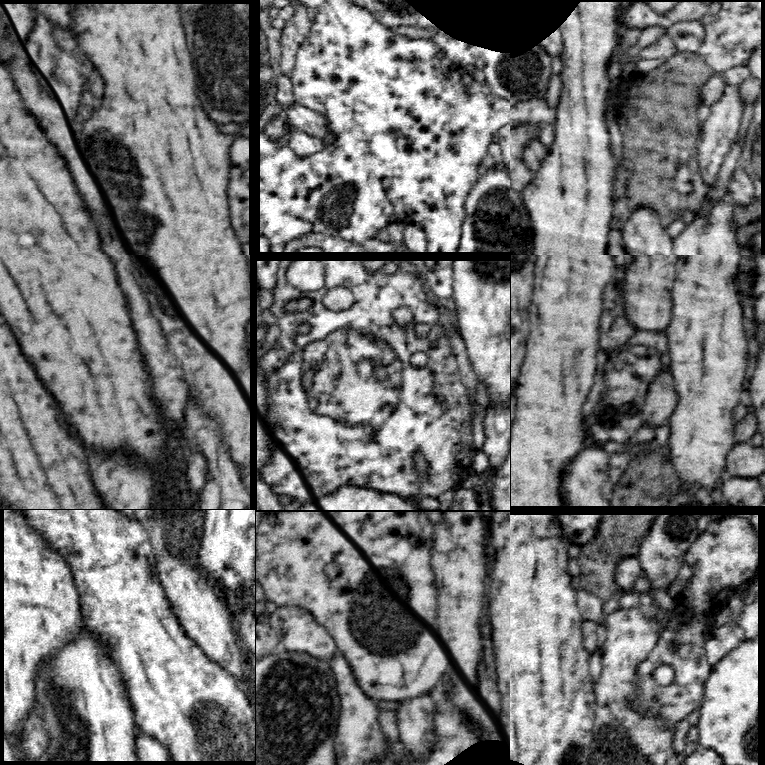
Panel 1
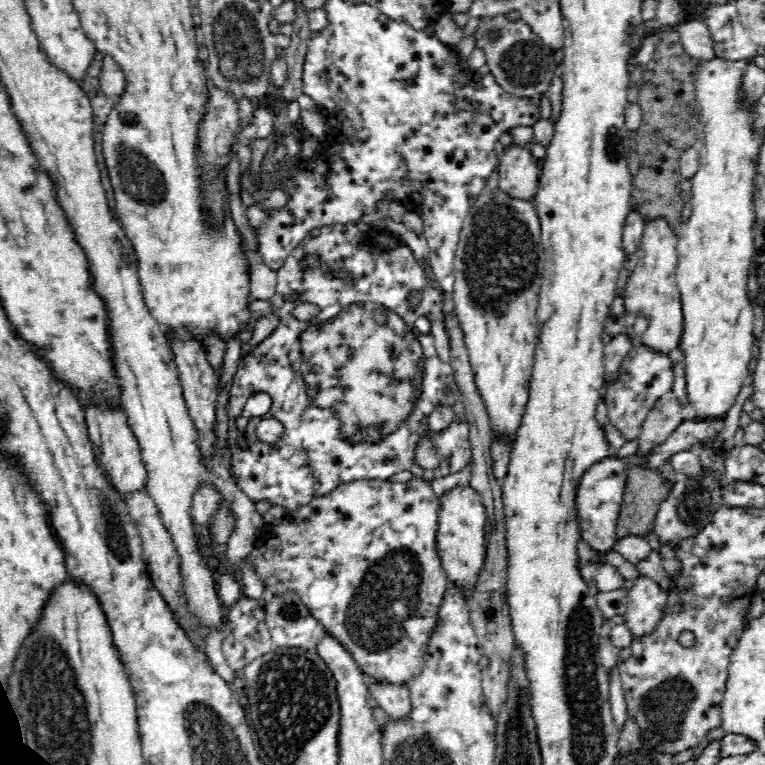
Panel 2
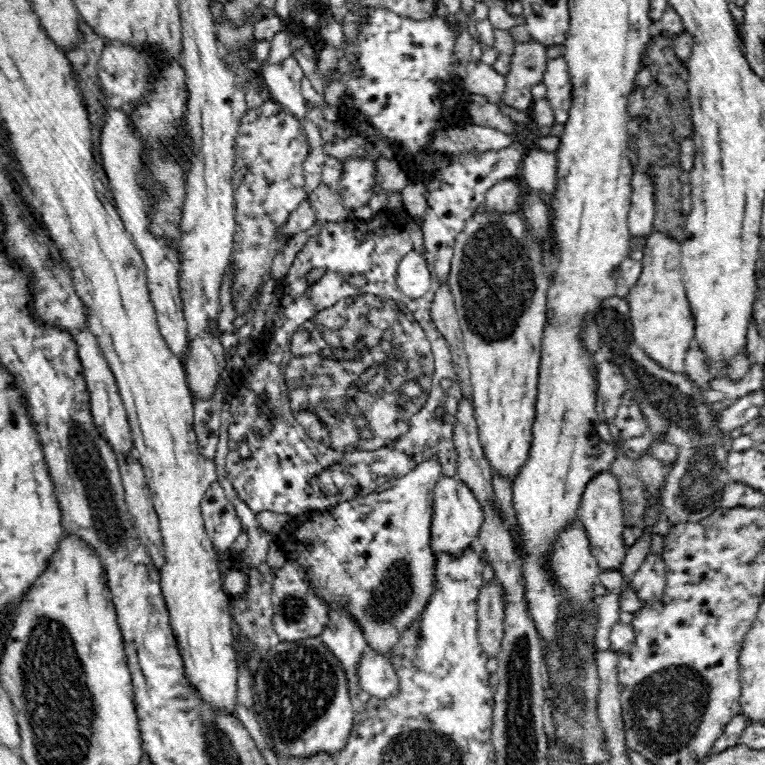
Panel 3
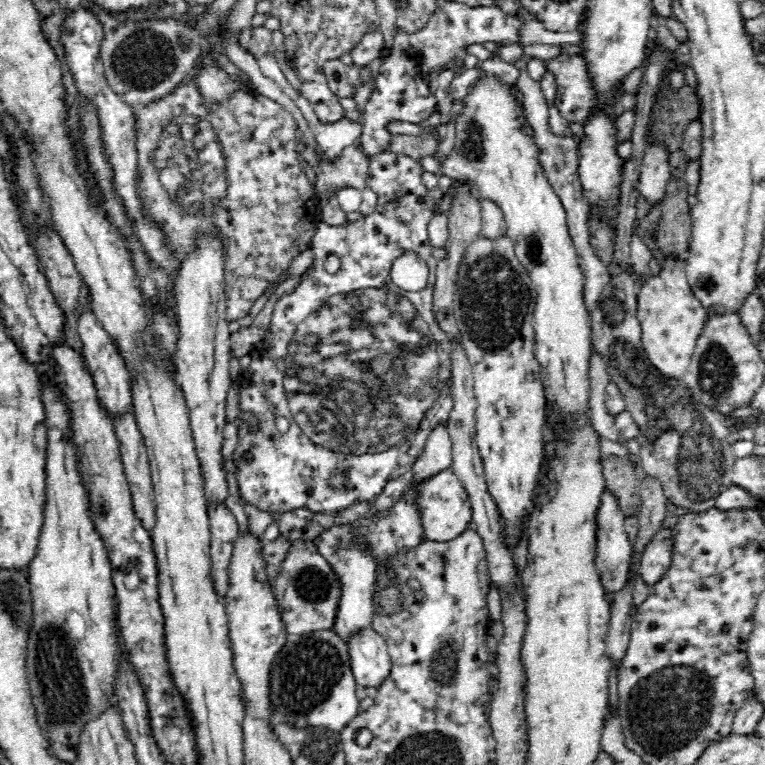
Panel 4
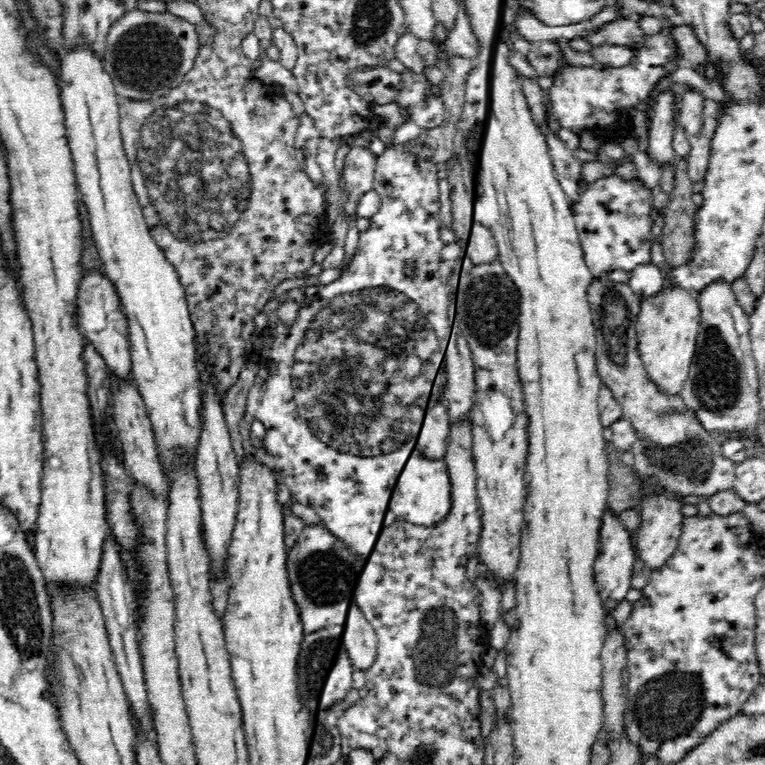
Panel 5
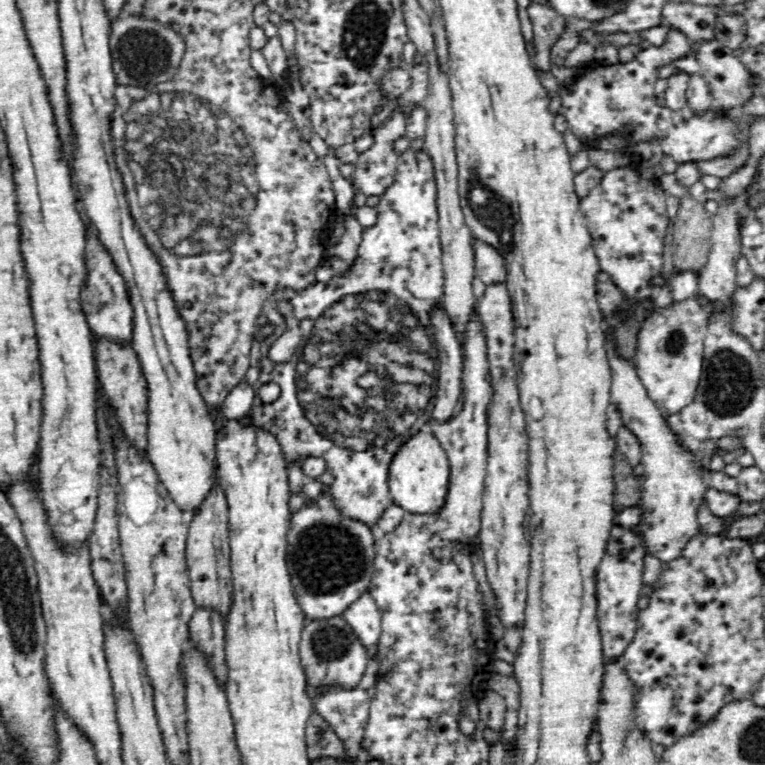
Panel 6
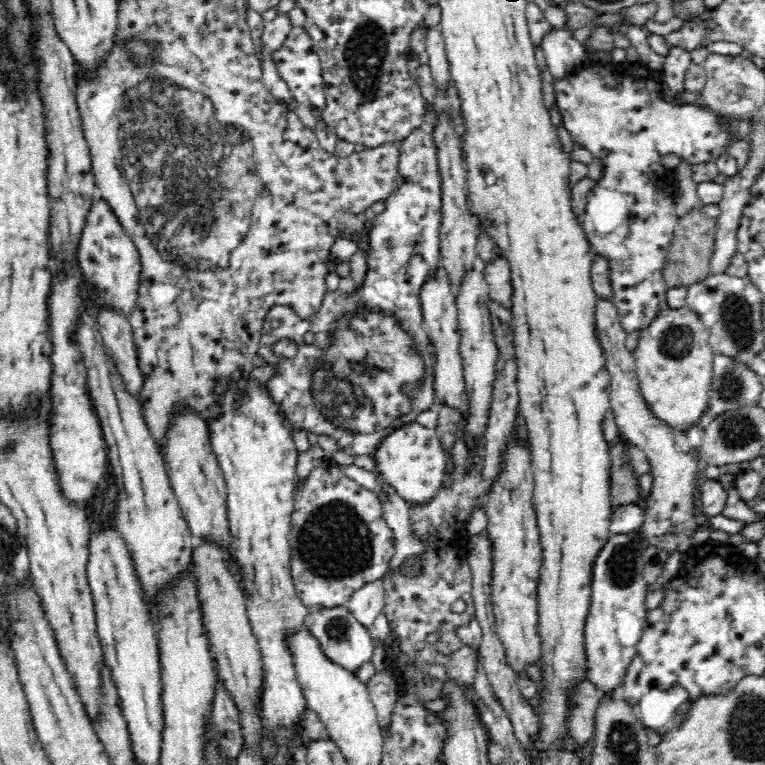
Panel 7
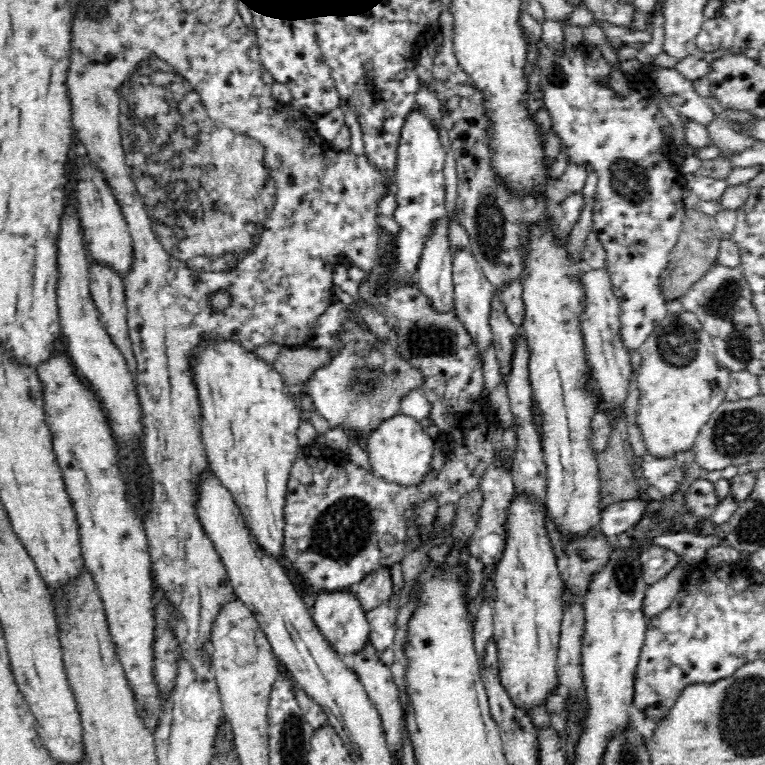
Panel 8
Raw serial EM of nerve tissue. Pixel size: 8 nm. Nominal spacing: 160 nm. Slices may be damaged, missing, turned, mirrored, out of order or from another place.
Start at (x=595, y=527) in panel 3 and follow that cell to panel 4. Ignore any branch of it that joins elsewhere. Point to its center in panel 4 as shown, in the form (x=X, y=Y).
(x=615, y=556)

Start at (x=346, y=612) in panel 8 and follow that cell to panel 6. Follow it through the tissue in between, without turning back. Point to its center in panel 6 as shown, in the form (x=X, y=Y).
(x=331, y=652)

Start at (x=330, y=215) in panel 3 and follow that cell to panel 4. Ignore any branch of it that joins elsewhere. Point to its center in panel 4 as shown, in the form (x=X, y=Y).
(x=351, y=170)

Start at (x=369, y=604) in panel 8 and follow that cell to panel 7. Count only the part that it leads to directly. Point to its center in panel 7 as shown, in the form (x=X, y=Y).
(x=367, y=604)

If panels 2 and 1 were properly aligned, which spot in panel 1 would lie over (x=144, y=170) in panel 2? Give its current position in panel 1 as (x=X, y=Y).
(x=129, y=179)

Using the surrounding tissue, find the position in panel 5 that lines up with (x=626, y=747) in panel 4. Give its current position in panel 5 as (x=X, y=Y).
(x=622, y=746)

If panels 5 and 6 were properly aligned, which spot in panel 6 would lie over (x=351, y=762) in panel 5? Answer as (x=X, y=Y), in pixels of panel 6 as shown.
(x=360, y=764)

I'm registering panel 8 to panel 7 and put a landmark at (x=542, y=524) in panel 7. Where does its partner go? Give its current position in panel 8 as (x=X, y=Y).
(x=542, y=524)

